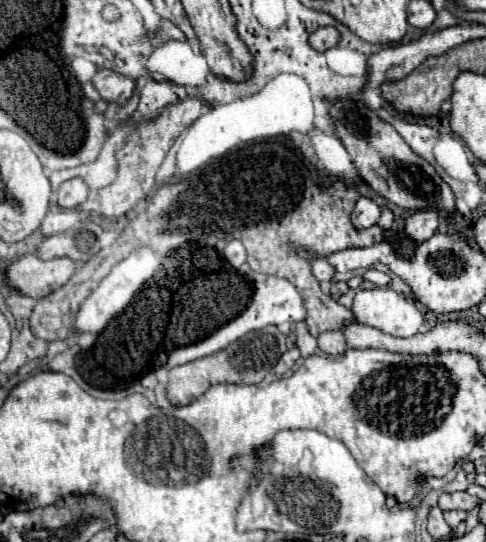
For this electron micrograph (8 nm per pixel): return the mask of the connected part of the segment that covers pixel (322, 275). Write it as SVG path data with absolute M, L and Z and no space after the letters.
M321 258L321 260L315 260L315 262L313 262L313 276L315 276L319 282L331 280L333 274L335 274L335 270L333 270L331 264L327 264L327 260Z

